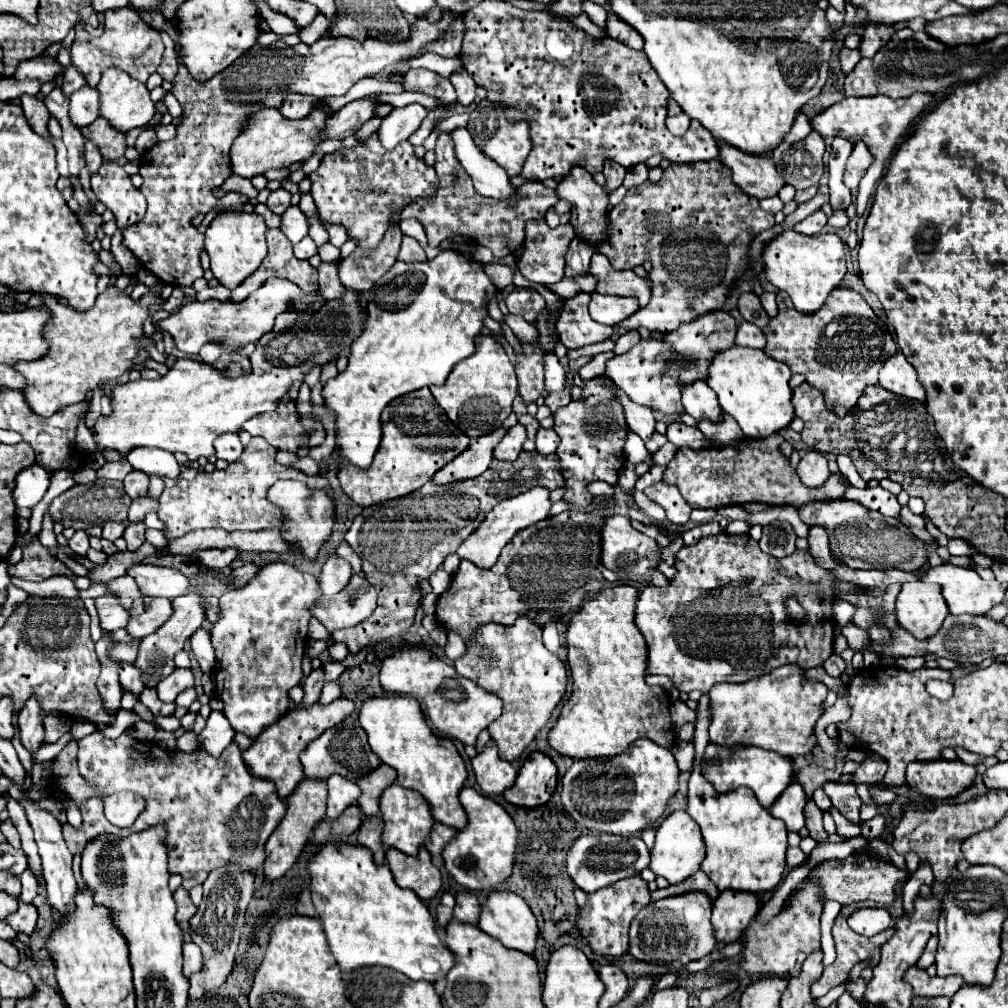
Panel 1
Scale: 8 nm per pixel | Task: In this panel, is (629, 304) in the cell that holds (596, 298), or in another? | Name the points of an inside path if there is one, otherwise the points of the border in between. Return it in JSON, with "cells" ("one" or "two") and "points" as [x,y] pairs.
{"cells":"one","points":[[612,301]]}

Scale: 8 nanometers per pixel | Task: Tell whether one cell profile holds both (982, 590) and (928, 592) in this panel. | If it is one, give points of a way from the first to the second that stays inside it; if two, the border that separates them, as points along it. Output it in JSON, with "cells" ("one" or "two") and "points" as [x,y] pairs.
{"cells":"two","points":[[921,580],[925,583],[933,582],[941,586],[943,597],[945,598],[945,601],[947,602],[950,611],[950,617]]}

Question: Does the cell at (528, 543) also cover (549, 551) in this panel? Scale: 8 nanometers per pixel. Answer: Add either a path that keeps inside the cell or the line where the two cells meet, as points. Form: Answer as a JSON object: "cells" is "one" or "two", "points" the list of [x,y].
{"cells":"one","points":[[537,550]]}

